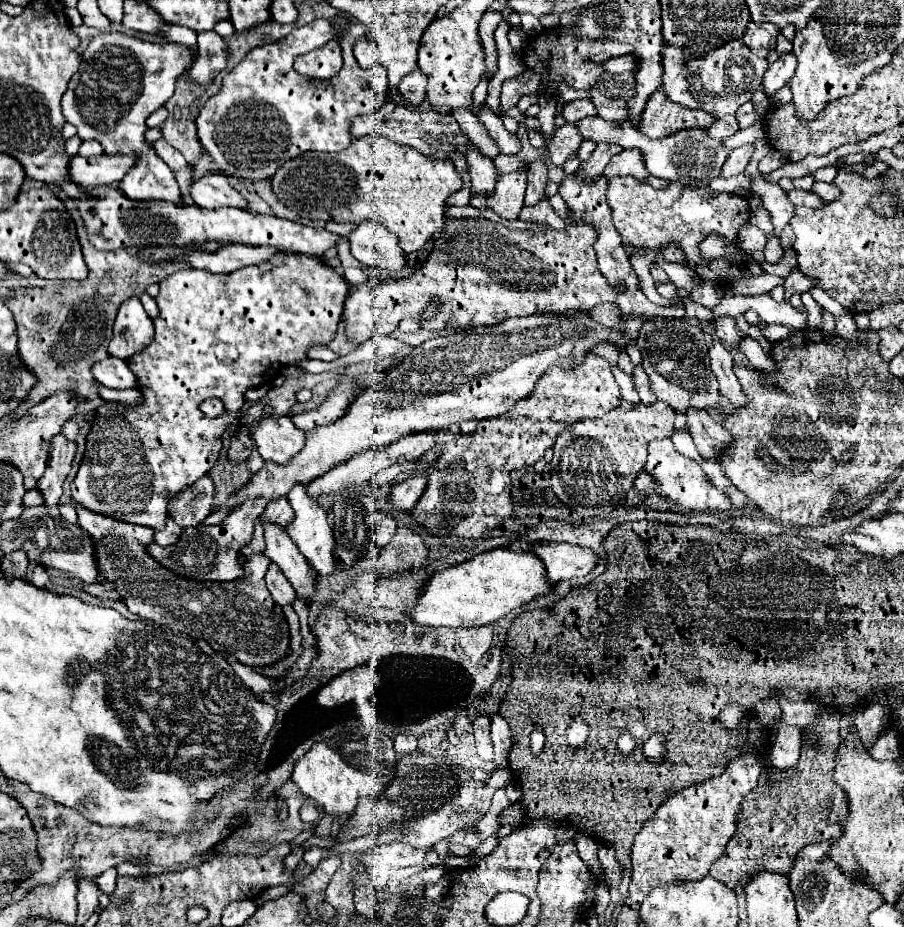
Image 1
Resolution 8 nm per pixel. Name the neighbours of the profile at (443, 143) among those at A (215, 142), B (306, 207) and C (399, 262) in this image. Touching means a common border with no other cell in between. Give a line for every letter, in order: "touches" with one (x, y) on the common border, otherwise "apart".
A: touches (362, 115)
B: touches (414, 150)
C: apart

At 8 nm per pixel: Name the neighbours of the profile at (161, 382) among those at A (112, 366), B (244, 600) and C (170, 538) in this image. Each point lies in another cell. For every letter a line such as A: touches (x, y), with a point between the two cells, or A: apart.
A: touches (132, 372)
B: touches (114, 518)
C: touches (163, 526)

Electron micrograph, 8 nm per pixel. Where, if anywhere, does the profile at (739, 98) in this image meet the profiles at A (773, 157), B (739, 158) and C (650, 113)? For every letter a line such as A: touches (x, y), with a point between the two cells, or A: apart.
A: apart
B: apart
C: touches (685, 106)

